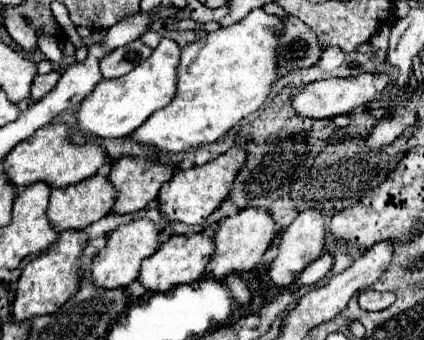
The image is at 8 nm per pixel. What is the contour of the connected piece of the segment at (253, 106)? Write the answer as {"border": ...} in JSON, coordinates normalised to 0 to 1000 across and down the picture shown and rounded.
{"border":[[[601,24],[568,65],[493,94],[483,112],[427,141],[422,247],[408,300],[351,341],[314,388],[314,406],[380,447],[427,447],[512,418],[568,347],[606,329],[658,235],[653,135],[663,94],[663,53]]]}

